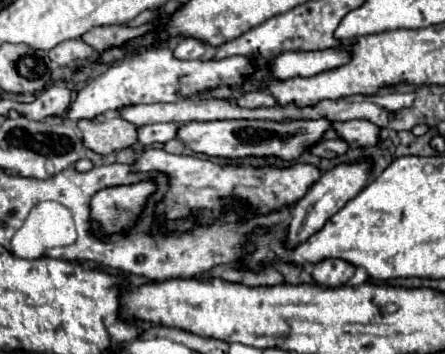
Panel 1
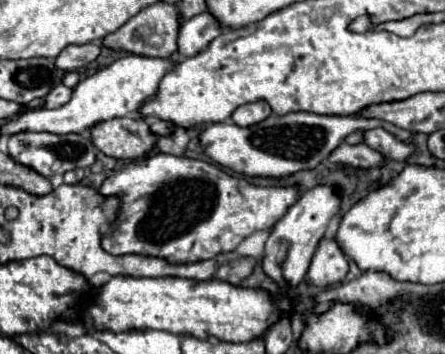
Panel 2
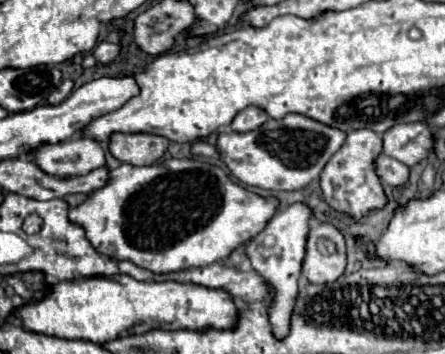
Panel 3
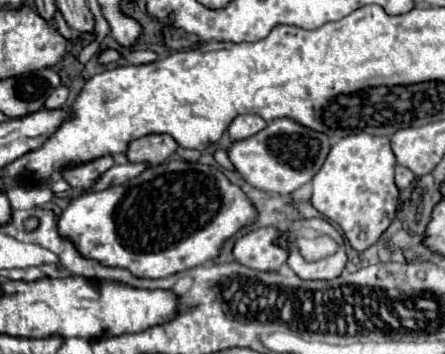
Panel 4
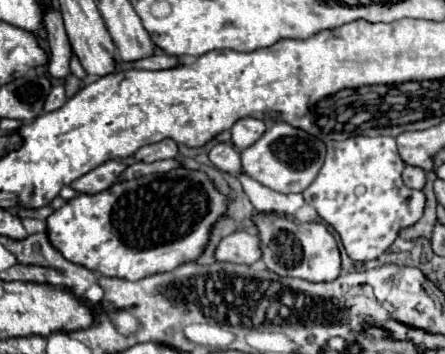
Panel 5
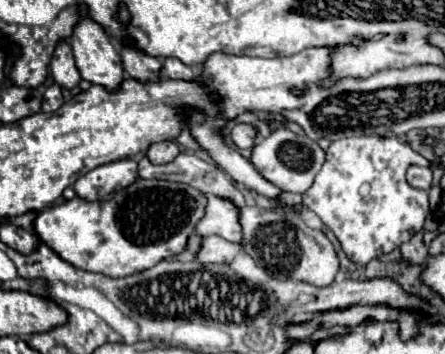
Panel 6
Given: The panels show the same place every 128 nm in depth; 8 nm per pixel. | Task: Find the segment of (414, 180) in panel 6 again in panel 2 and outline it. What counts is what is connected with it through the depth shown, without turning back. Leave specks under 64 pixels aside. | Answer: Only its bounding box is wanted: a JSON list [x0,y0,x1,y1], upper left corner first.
[330,142,384,168]

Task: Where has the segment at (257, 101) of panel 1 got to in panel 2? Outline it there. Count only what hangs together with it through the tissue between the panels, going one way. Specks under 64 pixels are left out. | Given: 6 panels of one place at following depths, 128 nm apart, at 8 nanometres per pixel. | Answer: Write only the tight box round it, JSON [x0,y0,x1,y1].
[232,102,270,126]

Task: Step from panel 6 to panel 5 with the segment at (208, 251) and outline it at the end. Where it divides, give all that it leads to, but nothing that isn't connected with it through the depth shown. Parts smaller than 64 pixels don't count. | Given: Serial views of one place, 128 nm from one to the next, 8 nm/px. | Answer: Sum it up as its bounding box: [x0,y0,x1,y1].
[214,230,260,264]

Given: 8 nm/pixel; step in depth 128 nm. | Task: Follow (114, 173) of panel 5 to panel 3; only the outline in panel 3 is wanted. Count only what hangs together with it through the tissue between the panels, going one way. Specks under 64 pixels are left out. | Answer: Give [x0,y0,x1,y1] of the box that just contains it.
[36,138,106,178]

